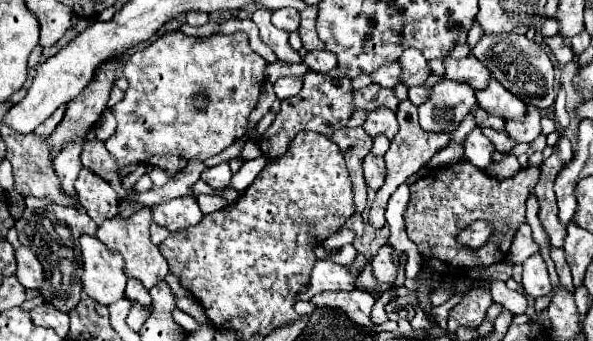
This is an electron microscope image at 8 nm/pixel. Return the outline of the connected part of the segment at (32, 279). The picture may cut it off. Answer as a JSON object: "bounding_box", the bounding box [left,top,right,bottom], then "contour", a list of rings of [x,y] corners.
{"bounding_box":[16,247,44,289],"contour":[[[28,247],[16,249],[16,263],[16,277],[26,289],[38,289],[44,285],[44,269],[38,257]]]}

